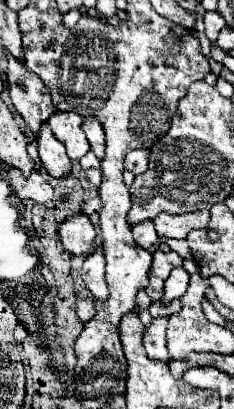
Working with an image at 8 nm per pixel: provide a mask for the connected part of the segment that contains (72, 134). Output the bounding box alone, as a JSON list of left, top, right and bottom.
[48,112,90,160]

